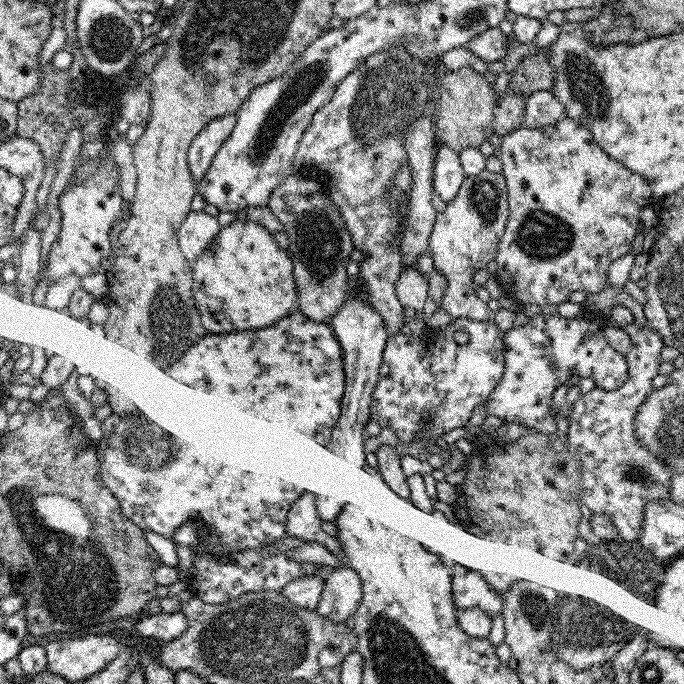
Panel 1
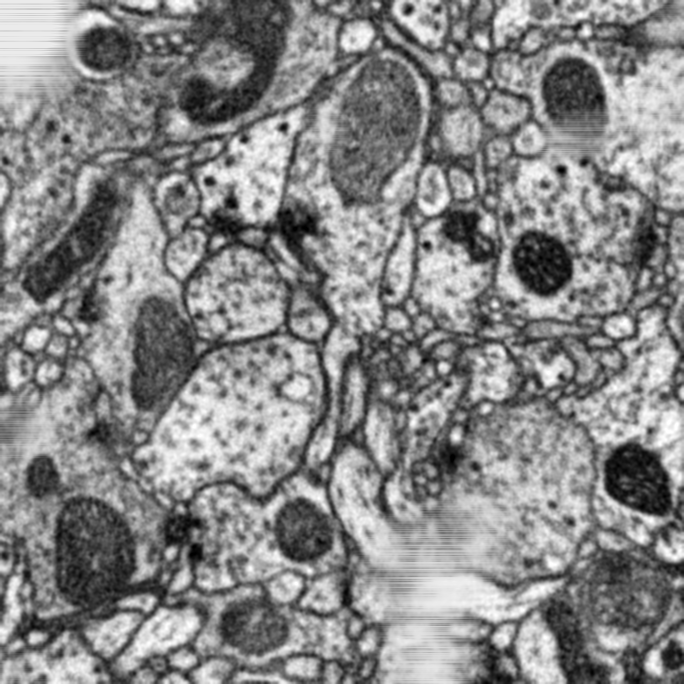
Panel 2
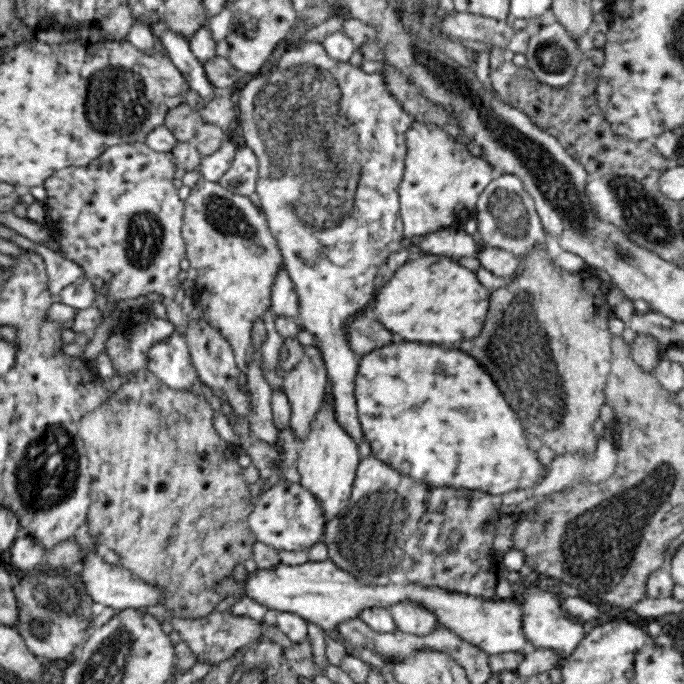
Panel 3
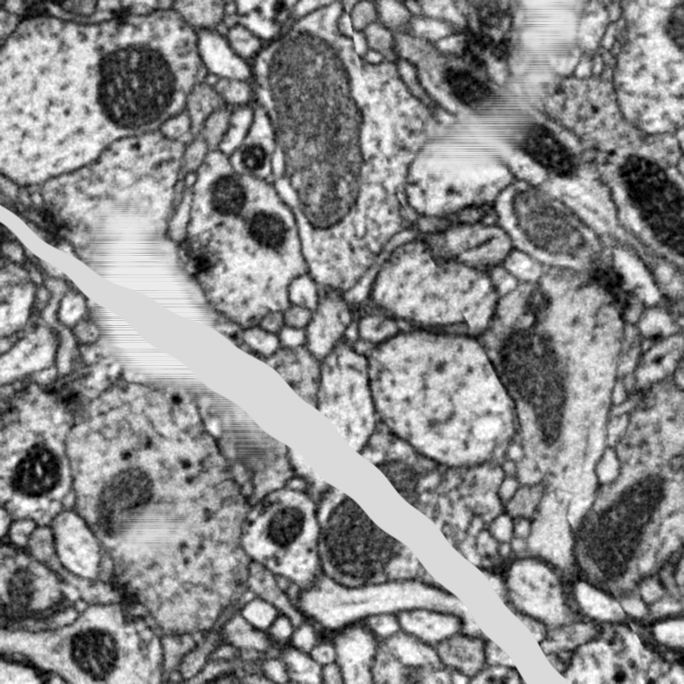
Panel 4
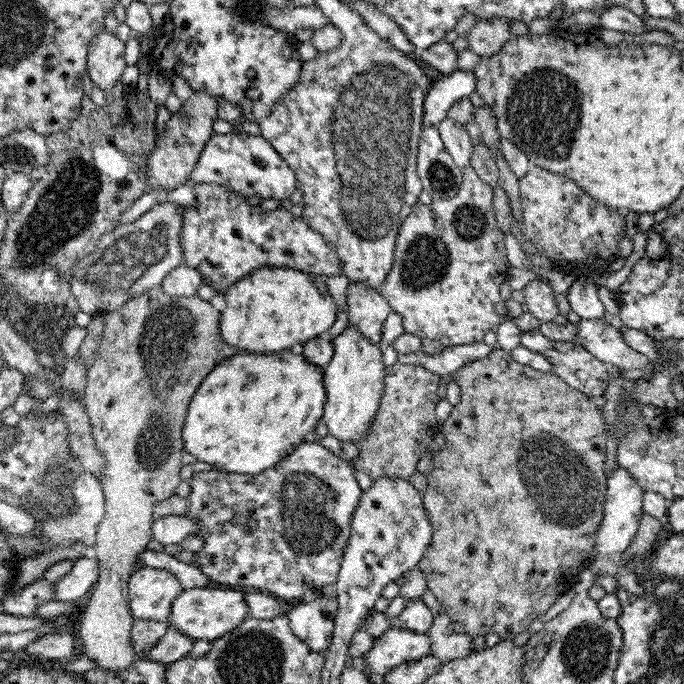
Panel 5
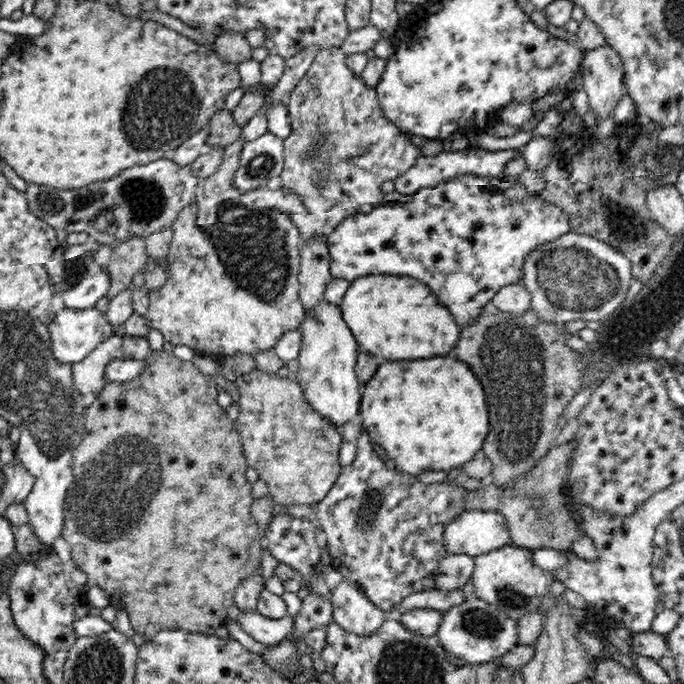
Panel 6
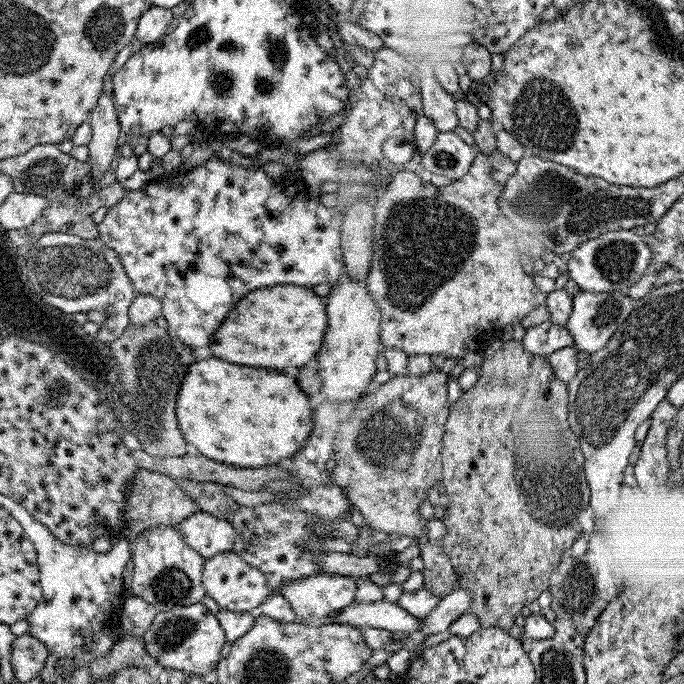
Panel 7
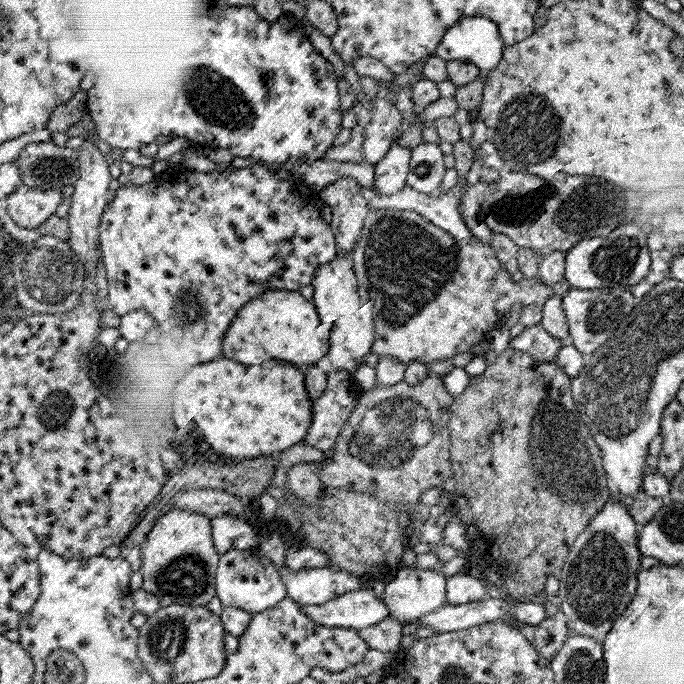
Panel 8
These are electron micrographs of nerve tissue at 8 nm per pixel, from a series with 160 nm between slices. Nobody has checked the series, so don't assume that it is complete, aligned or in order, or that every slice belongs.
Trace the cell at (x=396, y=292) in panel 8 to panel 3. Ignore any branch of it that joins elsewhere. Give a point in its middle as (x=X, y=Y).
(x=224, y=237)

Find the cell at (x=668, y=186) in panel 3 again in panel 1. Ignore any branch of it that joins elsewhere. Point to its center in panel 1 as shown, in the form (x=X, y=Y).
(x=22, y=157)

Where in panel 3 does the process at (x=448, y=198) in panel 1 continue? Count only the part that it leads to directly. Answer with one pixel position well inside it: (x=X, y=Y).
(x=239, y=181)

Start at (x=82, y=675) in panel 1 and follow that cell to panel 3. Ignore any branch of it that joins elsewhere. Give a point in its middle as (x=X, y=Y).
(x=542, y=620)

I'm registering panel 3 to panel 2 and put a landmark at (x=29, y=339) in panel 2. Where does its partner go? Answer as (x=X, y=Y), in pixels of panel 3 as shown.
(x=663, y=323)

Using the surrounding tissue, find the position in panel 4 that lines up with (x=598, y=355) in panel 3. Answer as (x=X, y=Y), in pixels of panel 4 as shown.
(x=611, y=351)

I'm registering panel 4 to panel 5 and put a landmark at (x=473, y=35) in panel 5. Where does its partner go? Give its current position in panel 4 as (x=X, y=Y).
(x=220, y=18)

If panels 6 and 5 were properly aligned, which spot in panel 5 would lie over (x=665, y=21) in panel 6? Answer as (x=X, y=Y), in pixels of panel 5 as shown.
(x=45, y=33)

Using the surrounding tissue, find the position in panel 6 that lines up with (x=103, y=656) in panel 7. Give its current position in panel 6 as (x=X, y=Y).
(x=588, y=653)

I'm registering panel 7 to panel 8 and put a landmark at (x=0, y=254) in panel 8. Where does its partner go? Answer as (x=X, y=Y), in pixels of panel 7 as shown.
(x=0, y=249)

